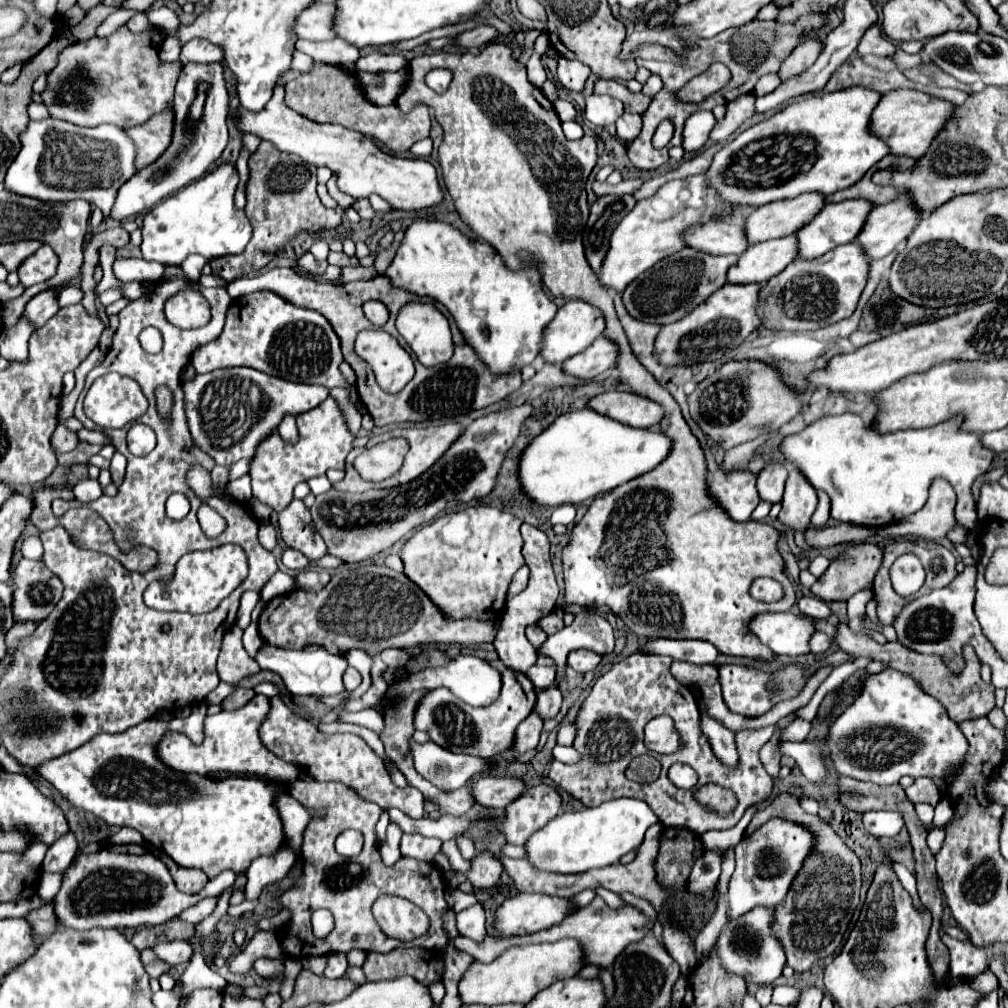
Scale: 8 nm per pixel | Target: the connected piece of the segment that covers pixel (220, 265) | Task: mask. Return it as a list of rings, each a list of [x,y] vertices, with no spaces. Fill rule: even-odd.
[[[261,142],[257,152],[249,158],[251,178],[247,184],[247,206],[245,212],[253,222],[253,238],[249,246],[233,258],[217,258],[211,262],[213,274],[221,276],[225,282],[233,282],[241,276],[255,274],[265,268],[275,250],[281,248],[297,230],[317,230],[317,228],[335,228],[343,220],[341,208],[325,208],[317,196],[317,168],[309,166],[303,158],[293,154],[281,154],[271,142]]]

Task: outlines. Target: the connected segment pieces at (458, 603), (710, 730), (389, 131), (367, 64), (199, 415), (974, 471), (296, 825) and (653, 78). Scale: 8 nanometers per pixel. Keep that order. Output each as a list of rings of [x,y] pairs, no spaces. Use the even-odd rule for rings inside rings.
[[[483,504],[445,514],[405,542],[401,548],[403,572],[429,596],[447,620],[473,618],[497,624],[505,612],[507,586],[513,574],[525,564],[519,526],[519,518]],[[443,532],[457,532],[457,538],[447,540]],[[451,540],[463,540],[463,544],[453,544]]]
[[[701,714],[701,728],[707,734],[711,748],[715,756],[721,760],[721,764],[727,768],[735,768],[739,764],[739,754],[737,754],[733,732],[721,726],[719,722],[715,722],[713,718],[709,718],[707,714]]]
[[[315,62],[315,66],[309,72],[299,74],[297,78],[285,84],[285,104],[315,122],[335,122],[335,124],[343,124],[345,128],[357,130],[365,136],[371,136],[383,142],[393,152],[409,152],[409,148],[415,142],[429,138],[431,132],[431,118],[427,106],[419,104],[409,114],[401,112],[397,104],[375,106],[363,96],[355,72],[325,62]]]
[[[371,52],[355,62],[357,72],[383,72],[383,70],[397,70],[405,64],[403,54],[381,54],[381,52]]]
[[[233,366],[199,374],[193,380],[183,382],[183,392],[187,424],[195,446],[209,454],[215,464],[227,468],[241,458],[251,458],[257,442],[279,426],[285,412],[297,416],[319,406],[329,396],[329,388],[325,386],[285,382],[283,378],[269,376],[249,366]]]
[[[825,416],[799,434],[787,436],[781,442],[781,452],[805,474],[813,488],[829,494],[837,522],[881,528],[901,520],[923,508],[931,480],[943,476],[957,492],[961,524],[969,522],[973,526],[977,514],[971,488],[989,470],[993,452],[981,446],[979,434],[965,434],[959,430],[959,424],[961,418],[953,418],[931,428],[899,430],[881,436],[861,416]]]
[[[287,791],[279,792],[274,798],[274,806],[279,812],[279,818],[283,822],[285,842],[295,852],[301,848],[301,834],[309,822],[309,812],[305,806],[301,806],[297,800],[293,800]]]
[[[652,74],[648,78],[646,83],[643,85],[642,93],[650,97],[653,97],[655,96],[655,94],[659,92],[659,90],[661,90],[662,87],[663,87],[663,82],[661,78],[659,78],[659,76],[657,75]]]

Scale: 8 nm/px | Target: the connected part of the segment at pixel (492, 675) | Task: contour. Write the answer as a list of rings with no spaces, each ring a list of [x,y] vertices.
[[[455,656],[449,660],[449,664],[445,666],[437,666],[437,668],[429,668],[429,670],[421,670],[417,674],[411,674],[409,678],[395,682],[387,688],[387,698],[409,698],[413,692],[419,690],[435,690],[435,688],[447,688],[451,694],[455,694],[457,698],[461,698],[463,702],[467,702],[469,706],[489,706],[497,700],[499,690],[501,690],[501,672],[497,668],[491,666],[489,660],[477,658],[477,656]]]

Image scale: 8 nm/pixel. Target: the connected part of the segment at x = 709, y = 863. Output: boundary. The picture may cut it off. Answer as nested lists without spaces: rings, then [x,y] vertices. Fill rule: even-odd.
[[[711,848],[705,850],[703,856],[699,856],[693,864],[691,876],[689,876],[689,890],[703,896],[713,896],[715,884],[721,874],[721,850]]]

